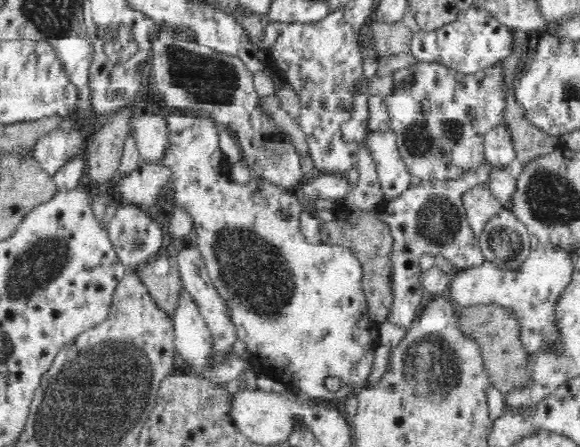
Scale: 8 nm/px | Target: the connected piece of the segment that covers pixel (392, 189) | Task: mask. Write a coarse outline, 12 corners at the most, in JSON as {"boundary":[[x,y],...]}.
{"boundary":[[387,98],[370,102],[368,125],[382,204],[414,183],[398,153]]}

